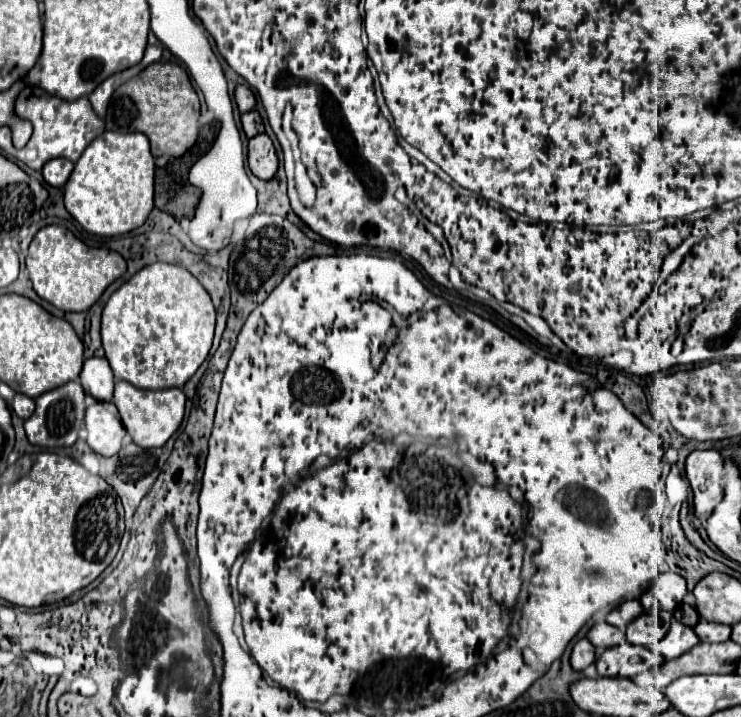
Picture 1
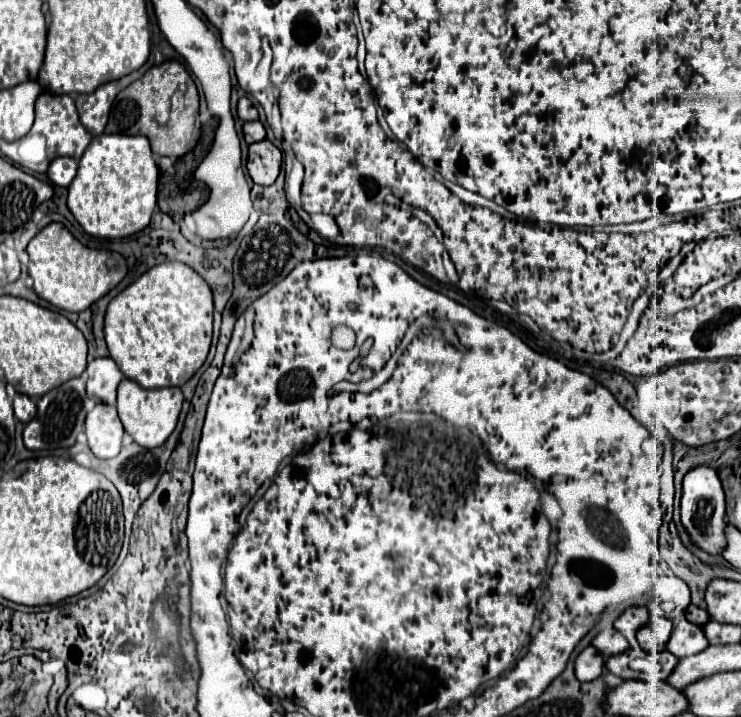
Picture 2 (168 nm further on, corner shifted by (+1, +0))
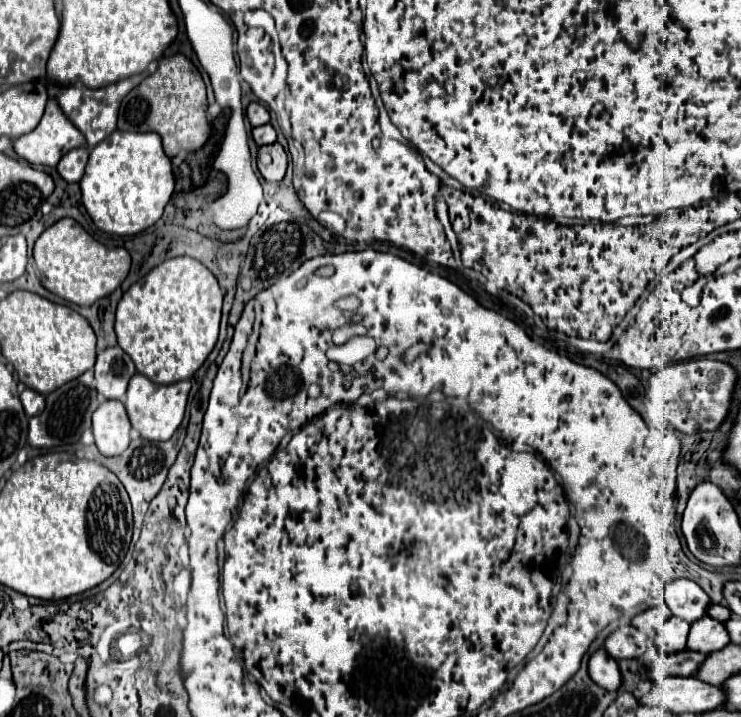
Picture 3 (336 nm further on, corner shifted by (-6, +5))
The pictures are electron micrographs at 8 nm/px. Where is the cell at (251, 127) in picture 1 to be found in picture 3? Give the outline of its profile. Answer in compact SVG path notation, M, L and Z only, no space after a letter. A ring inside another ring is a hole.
M264 124L264 126L258 126L252 130L252 136L256 140L258 146L264 146L264 144L274 144L276 142L276 130L272 128L272 124Z

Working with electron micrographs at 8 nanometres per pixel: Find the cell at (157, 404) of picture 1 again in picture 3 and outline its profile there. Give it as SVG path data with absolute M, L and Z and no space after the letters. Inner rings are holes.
M134 374L130 380L130 386L128 386L128 392L126 392L126 400L124 400L132 428L136 428L146 440L152 440L152 442L168 440L176 432L176 428L180 426L180 422L184 418L188 392L190 392L190 380L162 386L162 384L150 382L142 374Z

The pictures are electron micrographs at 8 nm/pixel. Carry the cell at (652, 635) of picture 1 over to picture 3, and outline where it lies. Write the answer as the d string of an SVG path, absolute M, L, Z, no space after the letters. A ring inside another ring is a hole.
M672 616L664 626L662 630L658 632L656 636L656 646L660 652L666 652L666 654L676 654L676 652L682 652L686 650L686 638L688 638L688 630L690 630L690 624Z

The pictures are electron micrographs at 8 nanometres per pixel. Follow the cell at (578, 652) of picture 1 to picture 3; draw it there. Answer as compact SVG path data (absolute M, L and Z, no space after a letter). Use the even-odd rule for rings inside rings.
M604 648L592 654L588 662L588 672L590 672L590 678L608 692L616 692L622 686L622 674L620 674L618 662L612 660L612 656L608 656Z

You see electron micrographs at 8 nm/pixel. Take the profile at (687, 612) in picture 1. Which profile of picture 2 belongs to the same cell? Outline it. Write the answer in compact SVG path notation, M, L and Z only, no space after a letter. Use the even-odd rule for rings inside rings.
M689 605L685 609L685 619L691 623L697 623L697 625L705 625L709 621L709 615L705 609L699 609L697 605Z

